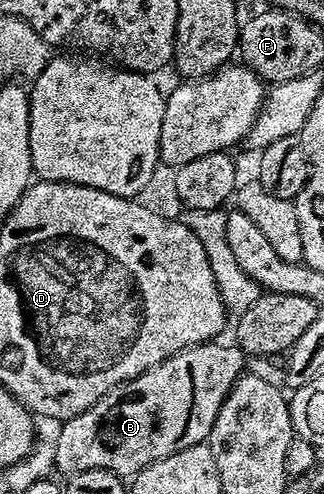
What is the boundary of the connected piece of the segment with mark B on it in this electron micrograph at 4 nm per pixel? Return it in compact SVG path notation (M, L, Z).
M221 343L202 344L181 351L166 359L158 367L144 372L139 379L124 383L109 391L97 405L65 424L58 439L58 459L71 473L83 471L112 471L123 477L137 477L153 463L169 455L203 446L214 432L220 409L230 398L240 378L247 370L248 357L239 346L228 347Z

